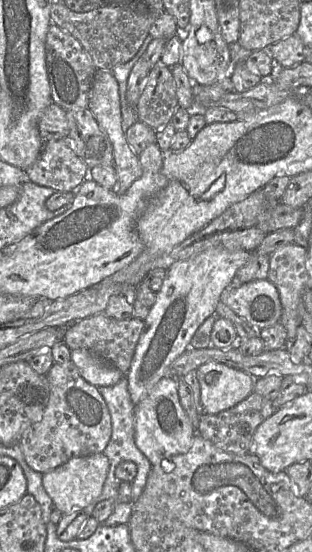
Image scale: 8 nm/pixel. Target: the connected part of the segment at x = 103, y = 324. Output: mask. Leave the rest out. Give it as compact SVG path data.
M104 313L83 318L64 329L63 342L71 349L86 349L107 363L114 365L125 376L130 368L137 342L144 330L144 320L117 320Z

